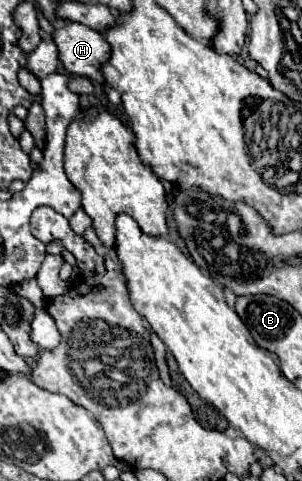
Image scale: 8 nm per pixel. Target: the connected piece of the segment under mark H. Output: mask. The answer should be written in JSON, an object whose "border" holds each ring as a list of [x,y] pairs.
{"border":[[[68,23],[52,33],[52,41],[58,47],[58,59],[70,75],[96,79],[105,86],[98,67],[110,57],[110,45],[98,31],[80,23]]]}

